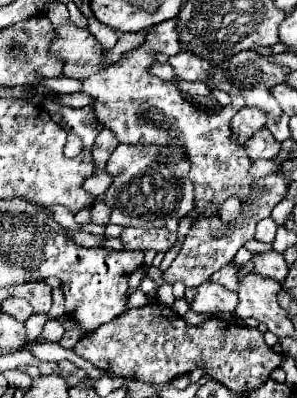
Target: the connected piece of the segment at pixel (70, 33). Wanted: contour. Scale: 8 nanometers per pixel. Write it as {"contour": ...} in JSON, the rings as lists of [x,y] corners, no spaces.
{"contour":[[[166,20],[148,30],[148,40],[144,46],[122,56],[120,62],[112,66],[102,66],[106,50],[100,42],[86,30],[76,26],[62,26],[56,30],[50,54],[64,60],[64,74],[82,80],[84,92],[96,102],[96,116],[102,126],[110,128],[122,144],[180,144],[190,154],[190,180],[194,182],[196,206],[202,208],[204,216],[218,212],[218,206],[232,194],[246,198],[254,184],[250,176],[252,162],[240,144],[230,140],[230,120],[234,110],[228,106],[220,114],[206,114],[208,110],[198,110],[184,100],[182,90],[176,84],[164,82],[148,74],[154,54],[178,54],[180,42],[174,20]]]}

